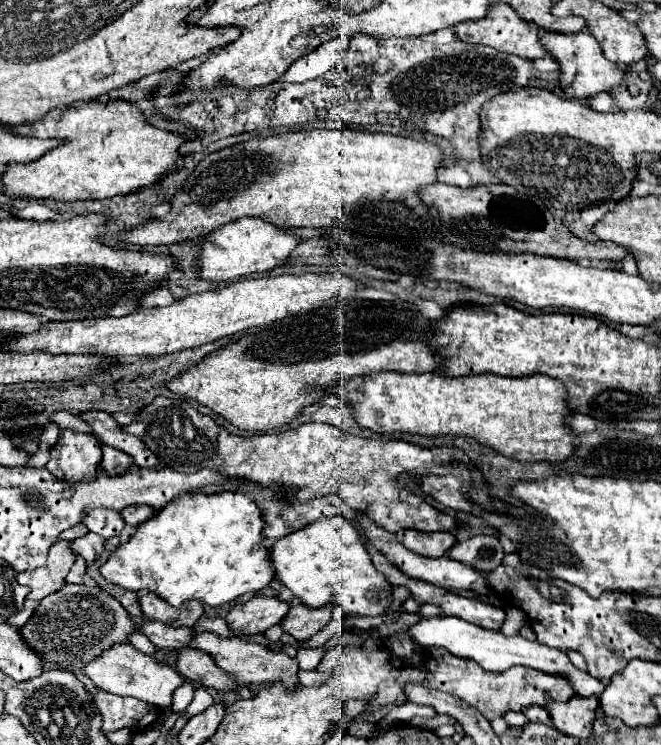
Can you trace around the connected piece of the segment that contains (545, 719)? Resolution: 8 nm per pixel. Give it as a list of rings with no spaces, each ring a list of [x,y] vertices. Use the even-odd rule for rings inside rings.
[[[529,705],[527,709],[523,709],[523,713],[525,713],[525,717],[529,721],[539,721],[539,723],[545,723],[545,725],[553,725],[547,711],[543,707],[539,707],[539,705]]]

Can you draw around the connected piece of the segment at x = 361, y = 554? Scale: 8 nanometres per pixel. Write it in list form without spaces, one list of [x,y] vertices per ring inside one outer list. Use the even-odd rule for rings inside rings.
[[[341,515],[323,517],[323,521],[281,537],[269,549],[269,555],[277,581],[309,607],[323,607],[329,601],[337,601],[345,613],[375,617],[383,615],[391,605],[393,587],[373,567],[357,529]]]

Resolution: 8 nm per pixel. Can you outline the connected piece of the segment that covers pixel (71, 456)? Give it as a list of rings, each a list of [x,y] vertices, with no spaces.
[[[61,429],[57,445],[49,449],[47,469],[65,481],[91,481],[95,479],[101,463],[101,445],[93,435]]]

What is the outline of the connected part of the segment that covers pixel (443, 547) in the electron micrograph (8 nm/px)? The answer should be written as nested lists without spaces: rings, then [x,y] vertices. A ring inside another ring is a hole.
[[[409,529],[403,535],[403,545],[423,557],[443,557],[455,543],[457,543],[457,539],[449,531],[423,533],[423,531]]]

